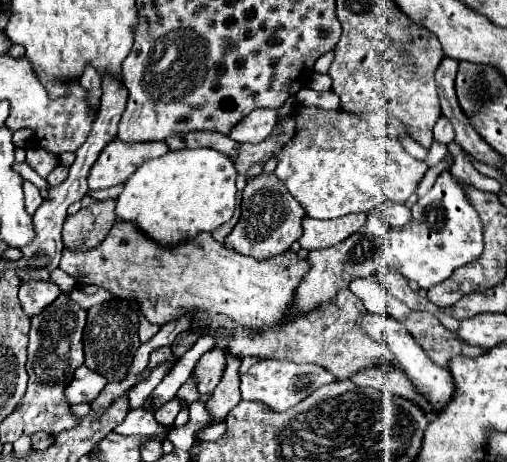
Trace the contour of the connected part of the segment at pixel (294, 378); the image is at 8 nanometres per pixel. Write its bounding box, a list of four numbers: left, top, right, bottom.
[241,359,337,411]

